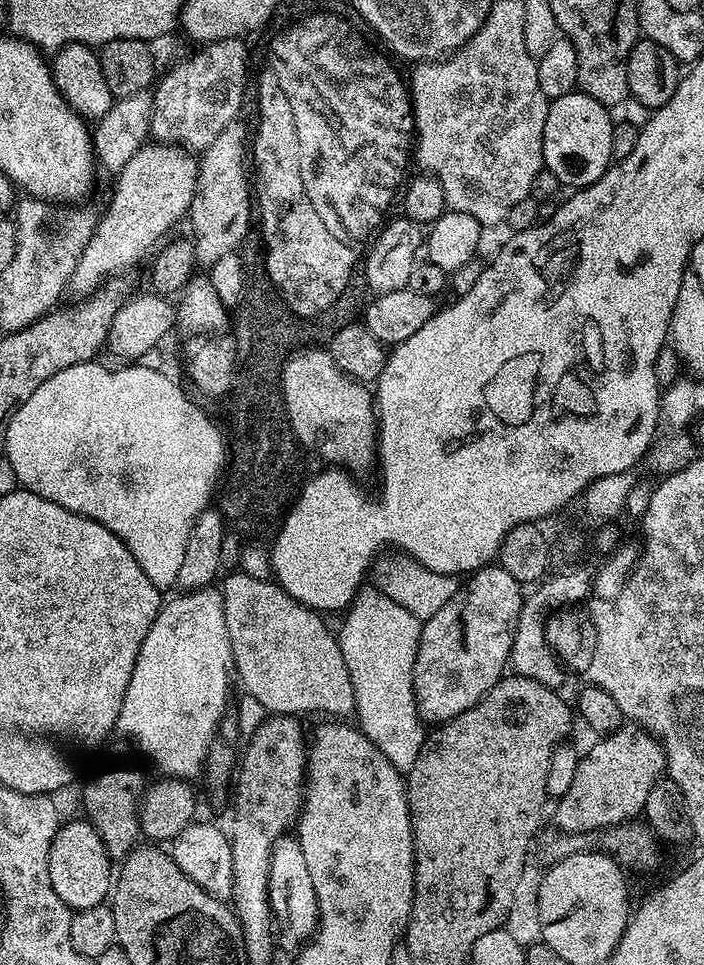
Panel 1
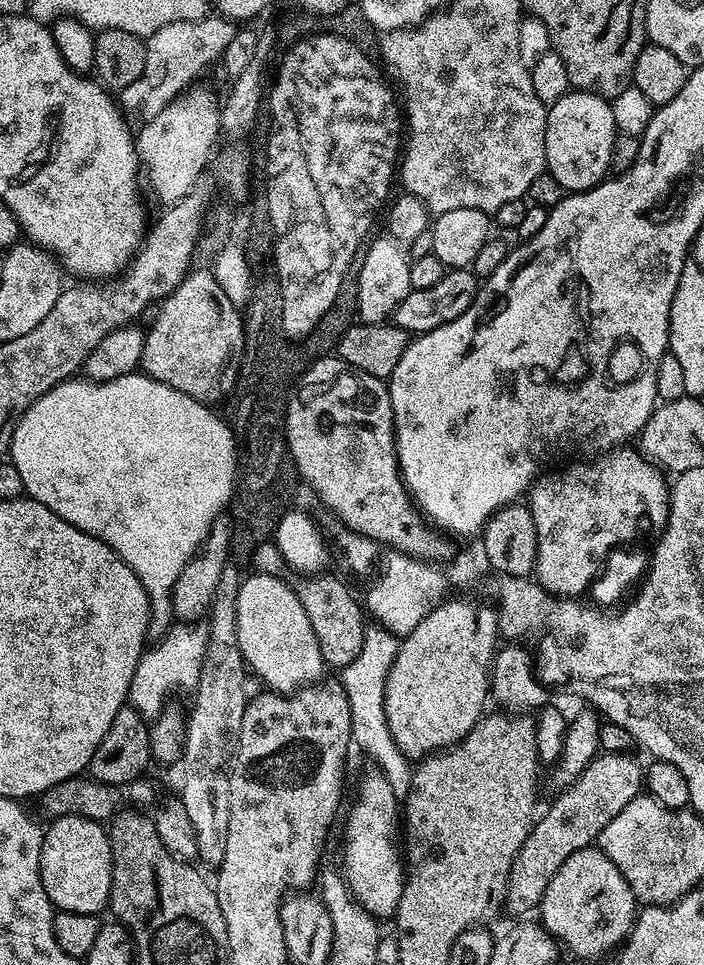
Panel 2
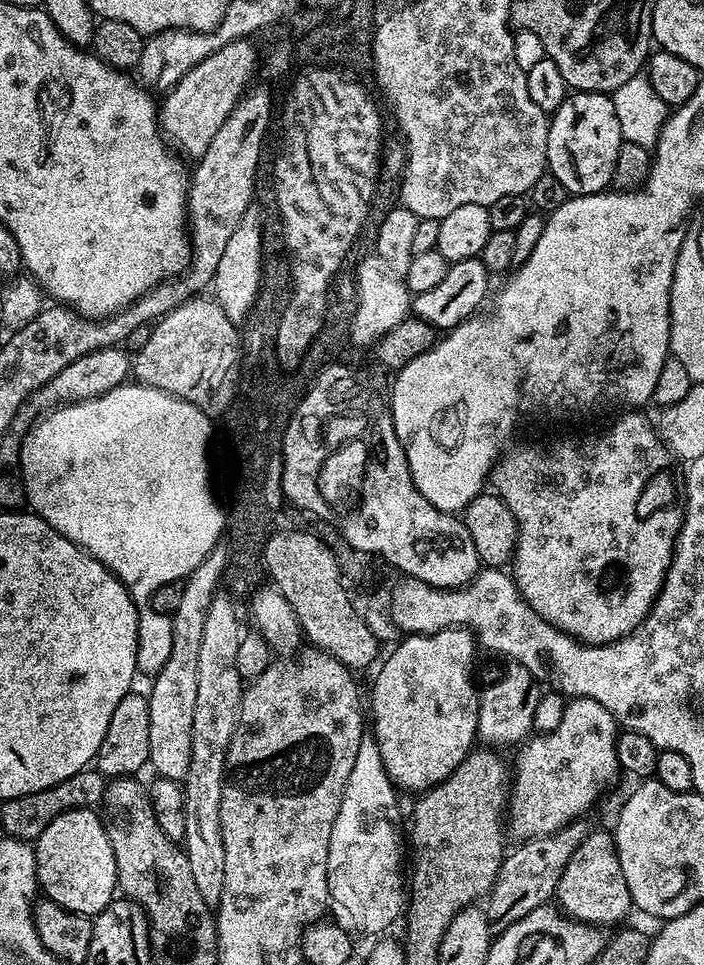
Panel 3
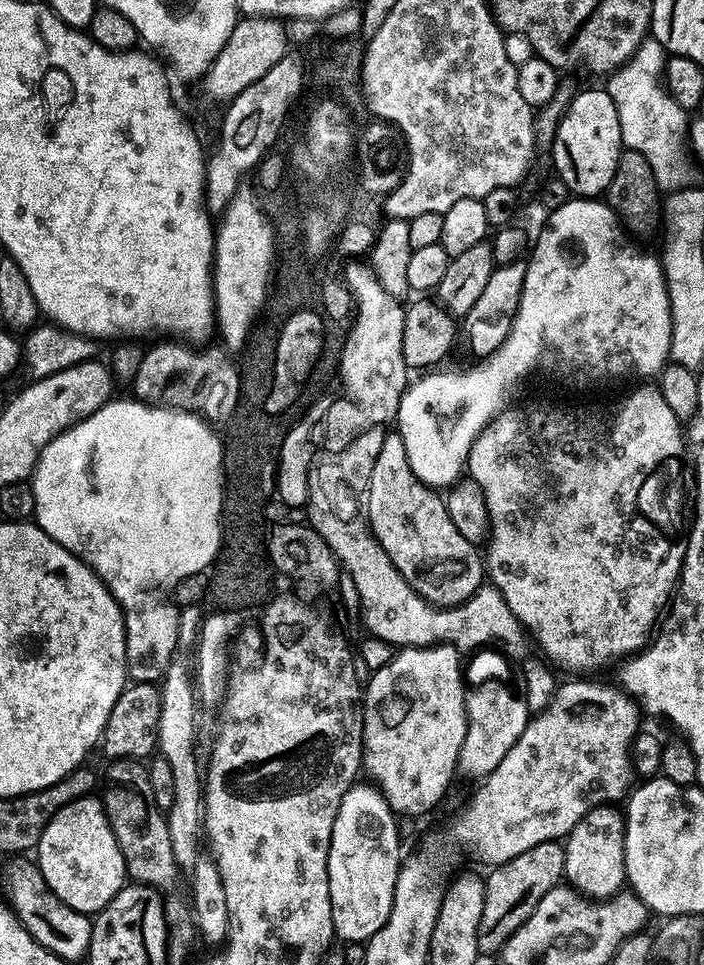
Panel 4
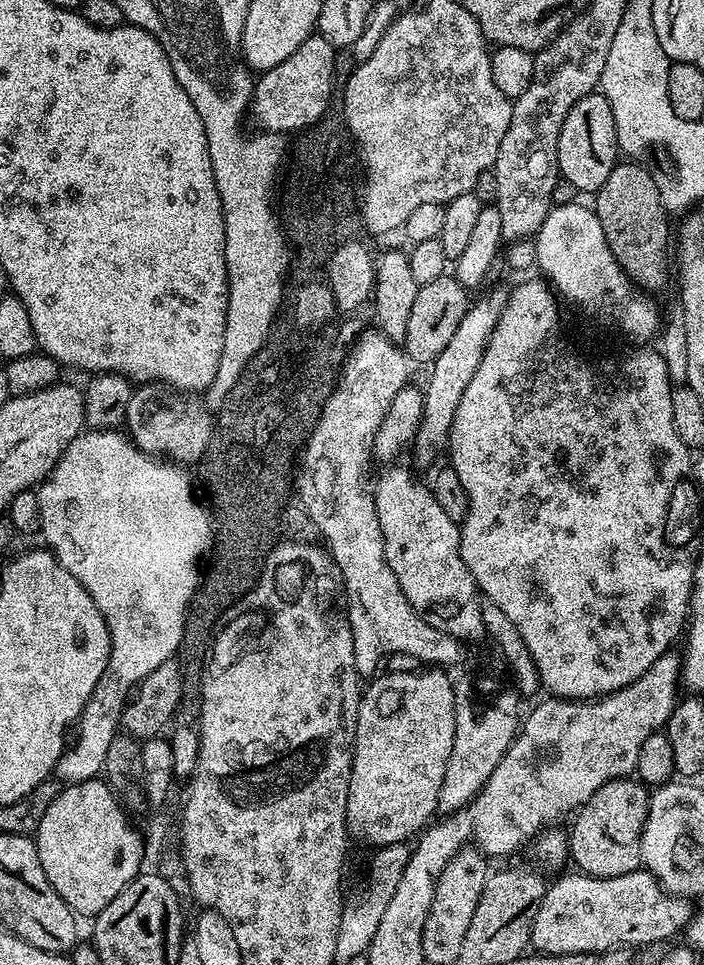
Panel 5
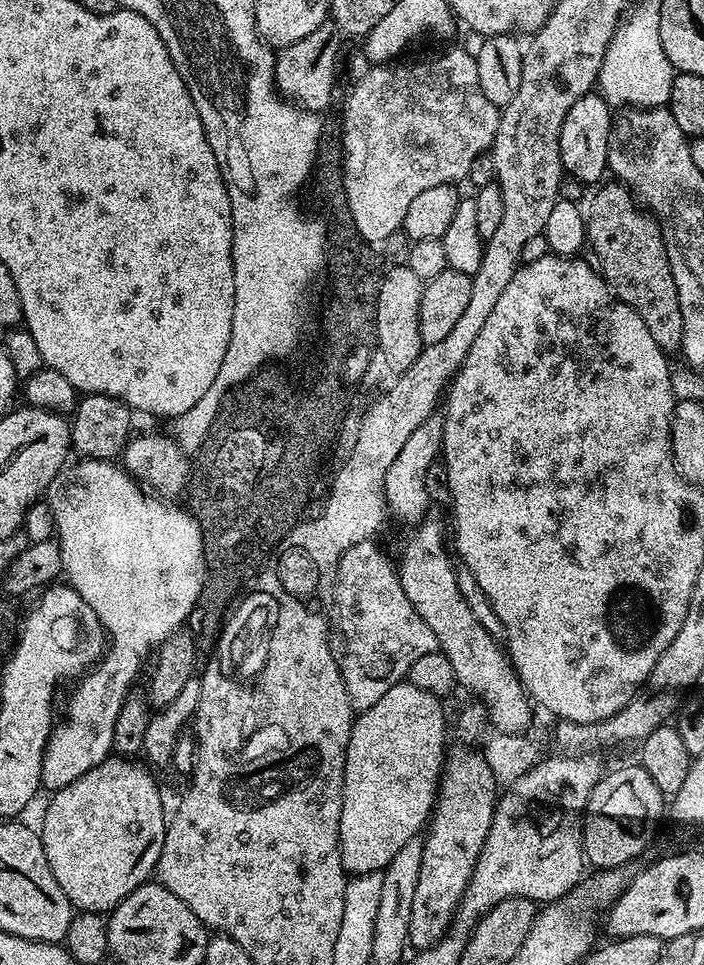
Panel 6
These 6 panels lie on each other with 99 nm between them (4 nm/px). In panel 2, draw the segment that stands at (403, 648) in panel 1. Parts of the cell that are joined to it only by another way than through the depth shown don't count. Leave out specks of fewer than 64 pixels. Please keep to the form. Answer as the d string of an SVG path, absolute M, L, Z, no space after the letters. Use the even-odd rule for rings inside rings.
M368 626L364 630L364 642L358 658L345 667L340 683L347 692L351 710L351 732L353 743L366 752L377 764L377 769L388 780L397 800L407 799L412 789L412 764L390 734L385 716L385 686L390 666L397 656L399 641L388 629L381 626Z

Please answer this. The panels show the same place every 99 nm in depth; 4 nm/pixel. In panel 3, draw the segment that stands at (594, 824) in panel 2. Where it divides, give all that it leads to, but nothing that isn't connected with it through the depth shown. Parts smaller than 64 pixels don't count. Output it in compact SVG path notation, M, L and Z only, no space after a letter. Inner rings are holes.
M577 818L565 828L559 828L548 836L538 836L534 840L523 841L519 846L505 855L498 870L496 885L486 897L486 911L493 933L505 932L511 924L526 918L530 910L538 910L549 903L556 895L556 887L566 870L569 858L578 850L578 846L588 837L589 825Z

